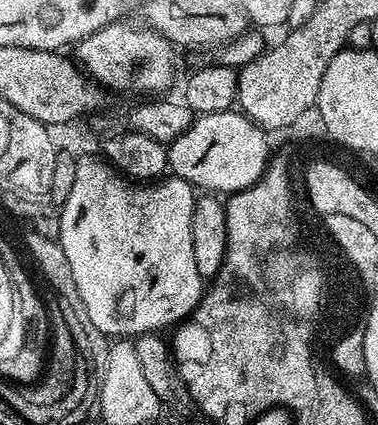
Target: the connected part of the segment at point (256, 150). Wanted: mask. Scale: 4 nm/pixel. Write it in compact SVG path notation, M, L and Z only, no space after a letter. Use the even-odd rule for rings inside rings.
M231 109L220 113L208 113L195 118L192 126L168 144L168 167L177 178L188 181L195 188L207 187L207 192L233 193L248 189L266 171L272 158L267 132L253 123L241 110Z

